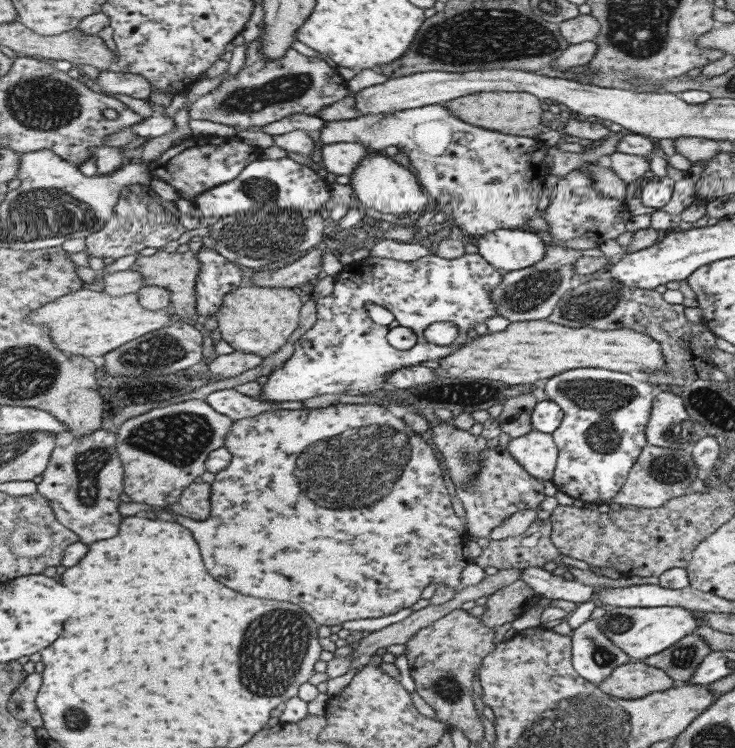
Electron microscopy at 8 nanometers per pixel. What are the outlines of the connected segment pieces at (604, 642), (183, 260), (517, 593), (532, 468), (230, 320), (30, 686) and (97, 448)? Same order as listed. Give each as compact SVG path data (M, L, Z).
M588 620L571 636L571 661L576 672L599 685L617 666L632 661L623 650L602 634L598 620Z
M158 250L152 256L137 255L134 264L131 265L134 272L139 272L143 276L144 285L160 286L169 291L169 301L174 306L174 312L185 318L185 320L198 324L201 321L197 313L197 300L195 295L195 284L200 270L200 261L192 251L186 253L168 253Z
M524 579L488 595L482 625L494 629L512 623L538 602L539 595Z
M532 430L521 437L511 438L507 450L528 474L539 478L541 481L552 480L559 455L559 450L552 434Z
M243 284L232 292L225 294L222 306L215 314L218 322L217 328L221 332L221 338L228 342L235 351L245 352L245 354L256 354L256 356L265 358L282 348L290 334L296 330L302 305L303 302L300 301L300 296L292 289Z
M31 673L20 683L19 688L8 699L10 714L19 721L26 722L35 729L44 726L35 700L41 688L41 673Z
M98 429L92 434L87 434L74 439L70 444L64 446L55 445L50 462L41 474L42 481L37 484L37 492L50 503L53 513L66 528L73 530L84 544L92 544L98 540L112 538L118 534L122 515L118 512L118 506L122 502L118 498L123 492L124 471L121 458L116 453L115 446L117 433Z

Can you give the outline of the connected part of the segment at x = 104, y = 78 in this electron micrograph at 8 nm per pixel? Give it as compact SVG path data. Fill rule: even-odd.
M100 70L96 80L102 94L106 92L108 96L122 94L132 98L147 100L152 93L152 86L148 79L136 74L109 70Z

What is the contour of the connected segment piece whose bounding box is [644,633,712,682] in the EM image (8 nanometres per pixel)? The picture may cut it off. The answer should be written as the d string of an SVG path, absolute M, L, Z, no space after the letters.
M692 633L677 640L670 648L645 658L644 662L648 666L662 669L673 681L687 682L710 651L708 643Z

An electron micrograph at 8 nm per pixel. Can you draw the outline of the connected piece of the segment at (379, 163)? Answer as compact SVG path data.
M371 152L349 177L349 185L356 193L358 204L363 205L364 208L374 208L384 214L400 214L400 216L404 214L416 218L424 214L428 206L428 194L423 190L417 176L408 167L394 162L392 152L385 154Z

